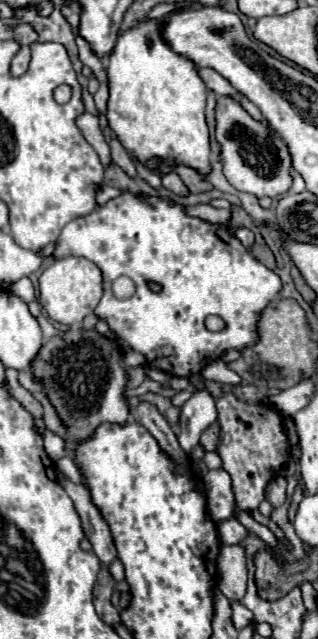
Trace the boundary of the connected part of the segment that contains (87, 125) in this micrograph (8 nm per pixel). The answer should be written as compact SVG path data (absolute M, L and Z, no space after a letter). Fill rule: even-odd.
M84 112L82 116L78 116L76 122L78 122L78 128L82 130L84 138L96 148L96 152L98 152L102 164L108 166L108 162L110 162L110 146L106 144L104 136L102 136L102 130L100 130L100 124L98 124L98 118L92 116L92 114L88 114L88 112Z

